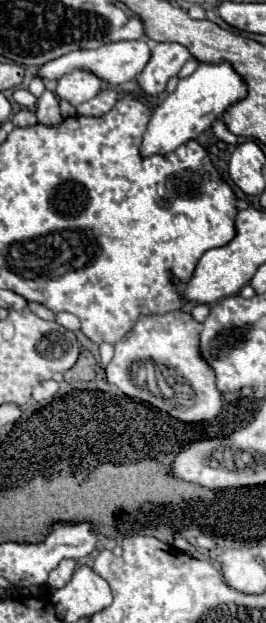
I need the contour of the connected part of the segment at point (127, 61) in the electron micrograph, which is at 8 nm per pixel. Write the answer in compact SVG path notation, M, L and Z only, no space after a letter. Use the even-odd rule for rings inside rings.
M145 41L107 43L107 45L101 45L99 49L71 51L59 59L53 59L53 61L49 61L37 69L37 77L39 79L59 79L67 73L73 73L75 69L83 69L83 71L89 71L89 73L101 77L103 81L107 81L111 85L119 85L119 83L127 83L129 79L135 79L141 73L141 67L147 63L149 57L151 57L151 51L149 51Z

